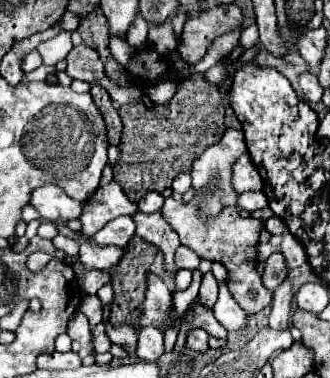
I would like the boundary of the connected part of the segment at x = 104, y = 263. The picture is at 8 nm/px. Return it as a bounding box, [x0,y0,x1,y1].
[74,233,124,269]

